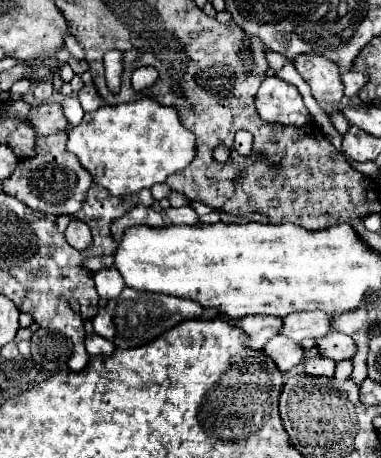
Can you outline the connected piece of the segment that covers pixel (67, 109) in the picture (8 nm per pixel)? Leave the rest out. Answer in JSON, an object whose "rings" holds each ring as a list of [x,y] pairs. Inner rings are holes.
{"rings":[[[70,95],[70,97],[64,97],[62,99],[62,109],[64,109],[64,117],[68,119],[68,125],[78,125],[82,121],[82,107],[80,107],[80,101],[76,95]]]}

